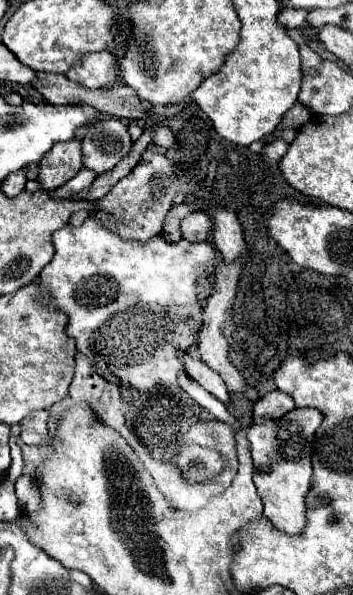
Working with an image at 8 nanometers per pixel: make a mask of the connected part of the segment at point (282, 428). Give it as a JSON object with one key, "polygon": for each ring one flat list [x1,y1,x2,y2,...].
{"polygon":[[294,408,286,416,266,422,266,424,254,424,248,428,248,442,250,452,254,460,254,484,258,488,258,496,264,502,264,516,272,522,272,526,284,534,298,536,302,528,306,526,306,492,310,490,310,478,312,478,312,444,316,428,322,424,322,414,316,408]]}

